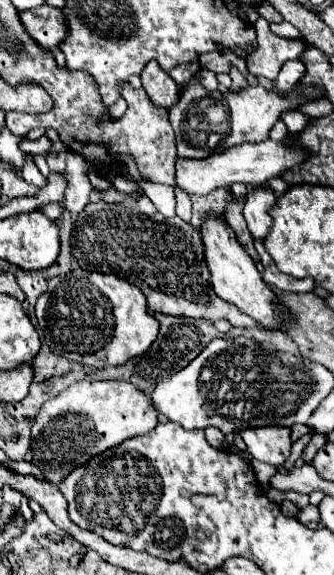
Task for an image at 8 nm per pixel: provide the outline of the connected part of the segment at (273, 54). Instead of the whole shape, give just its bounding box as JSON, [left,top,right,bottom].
[246,18,308,80]

